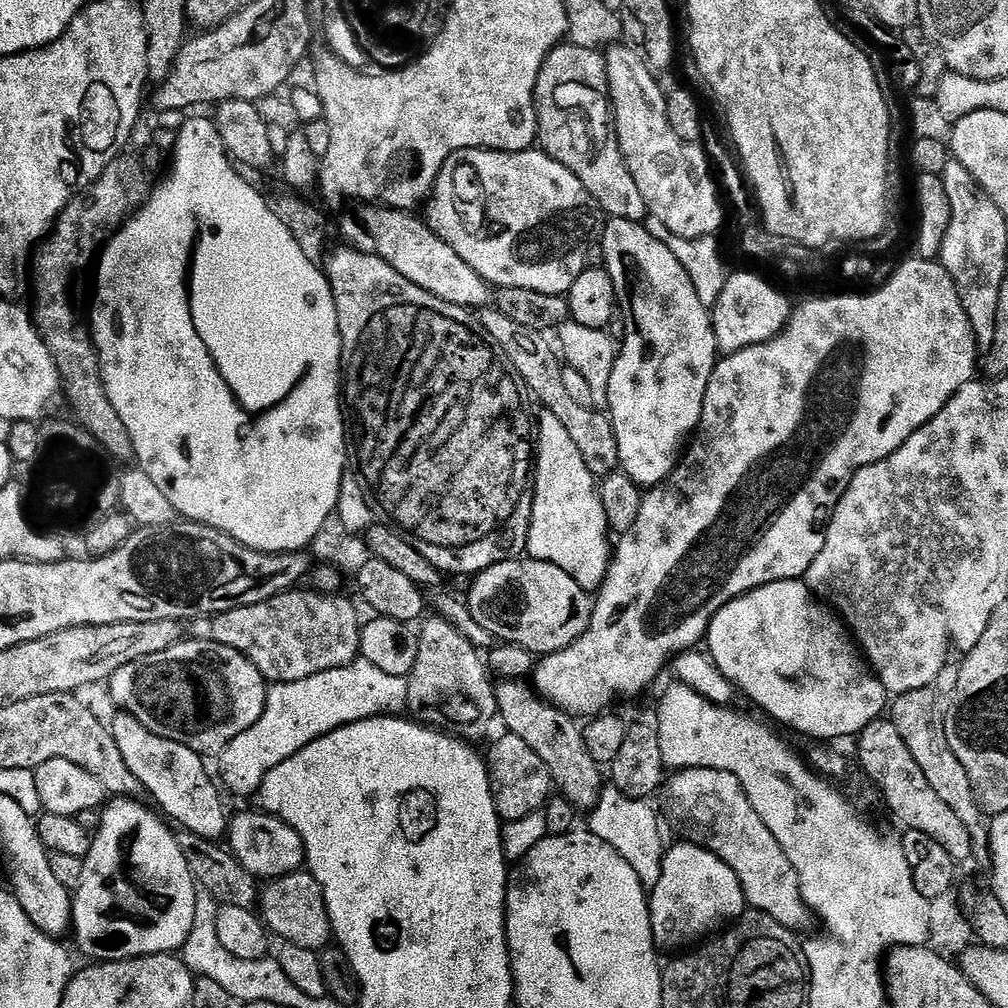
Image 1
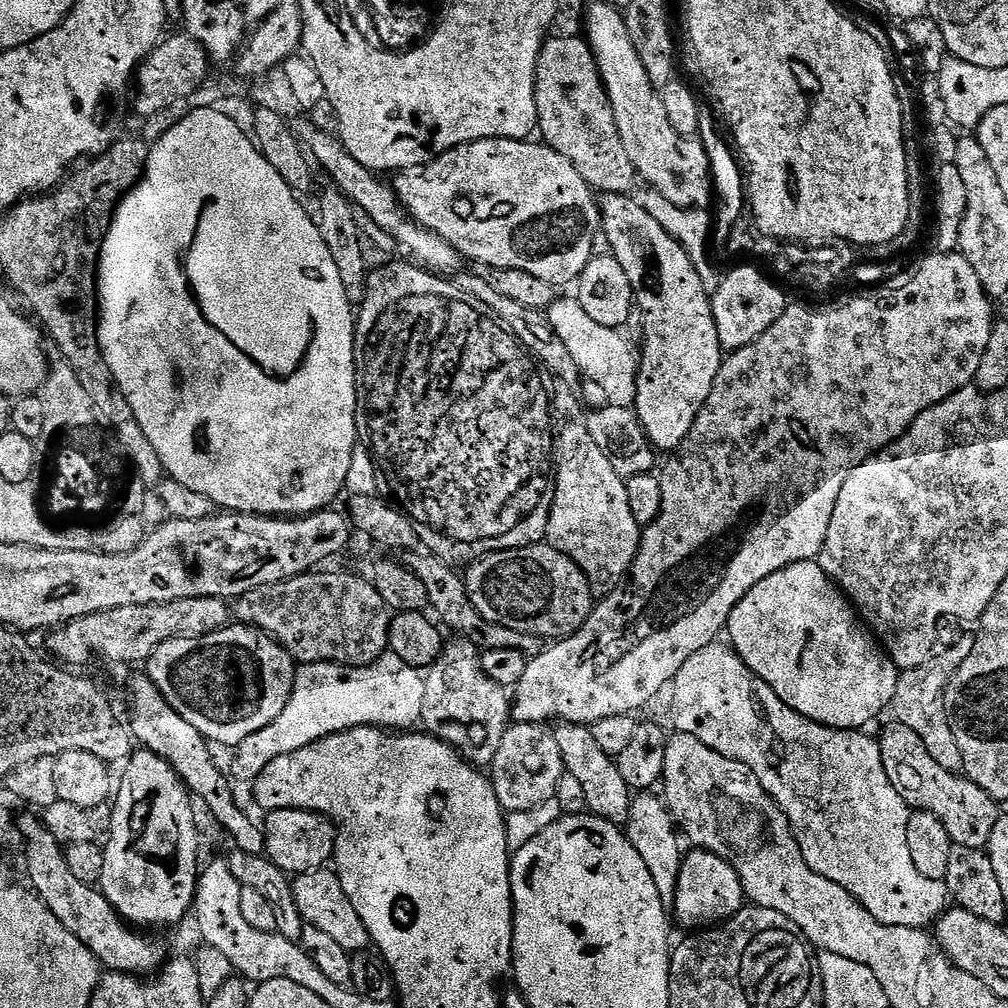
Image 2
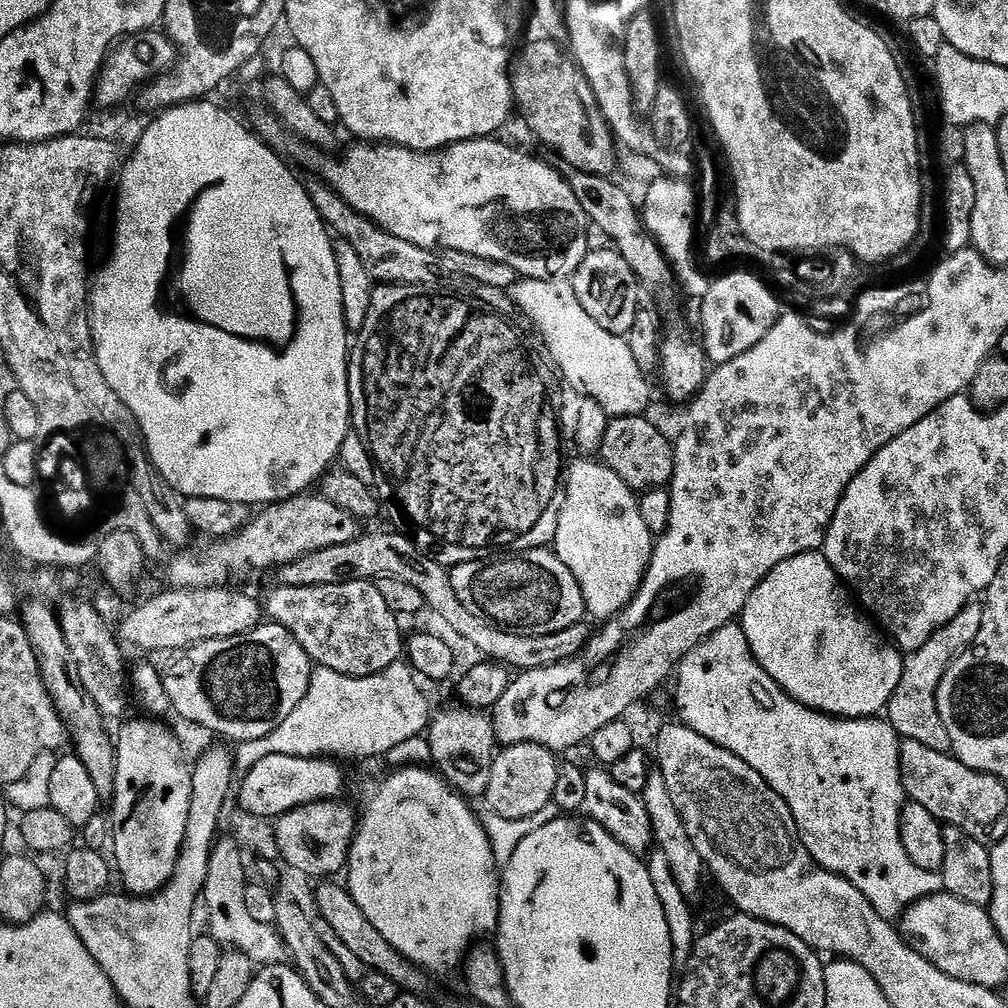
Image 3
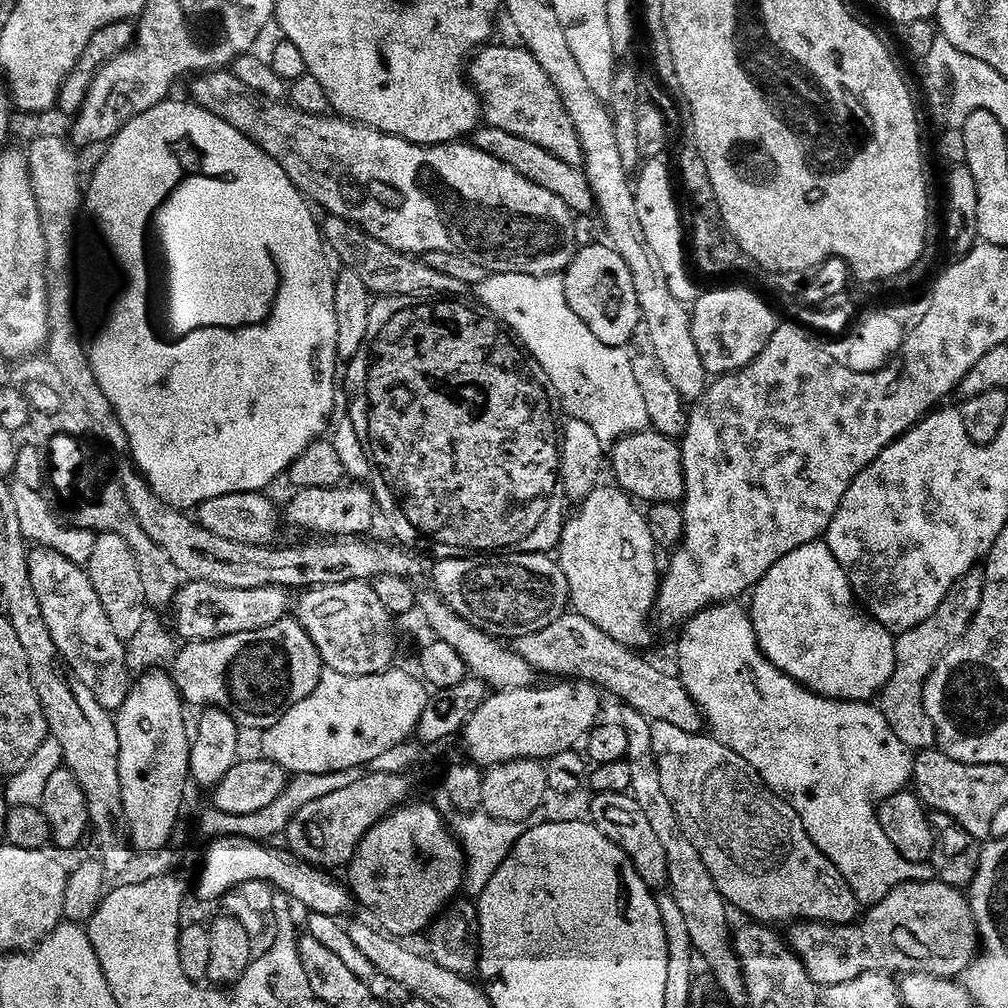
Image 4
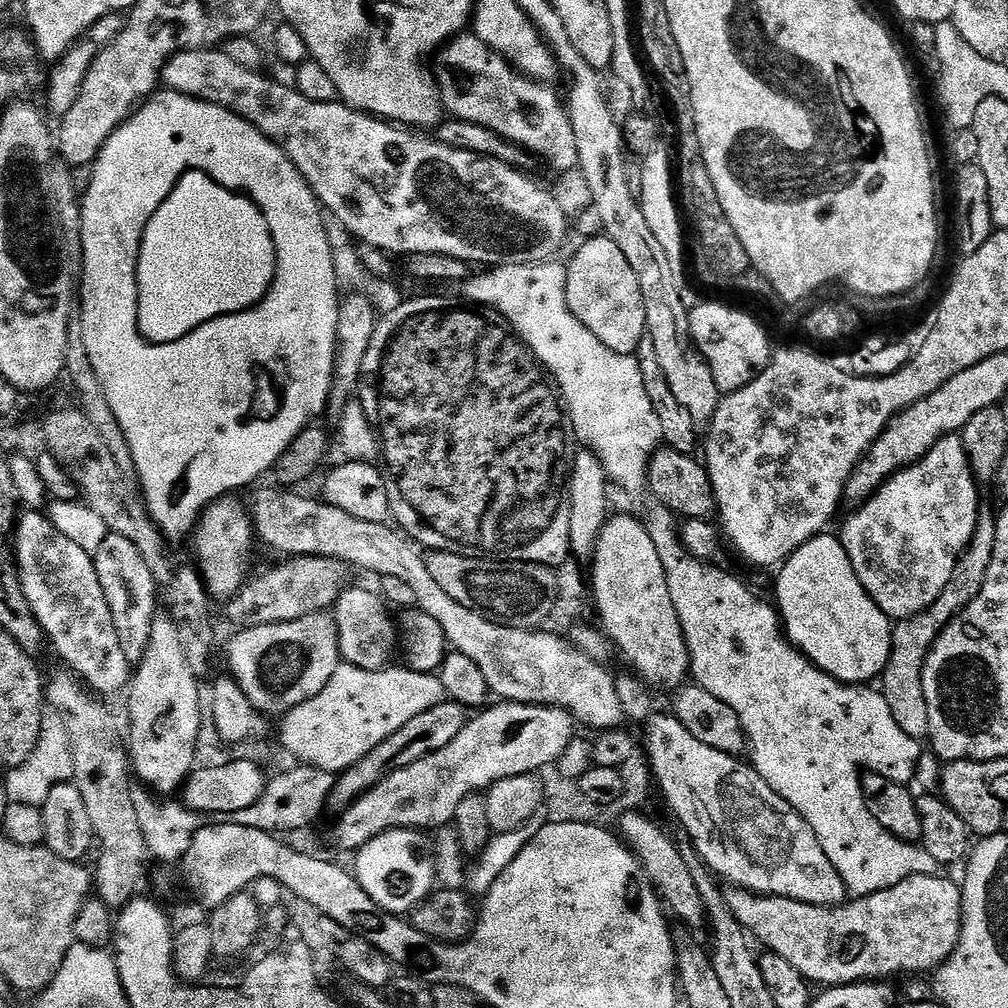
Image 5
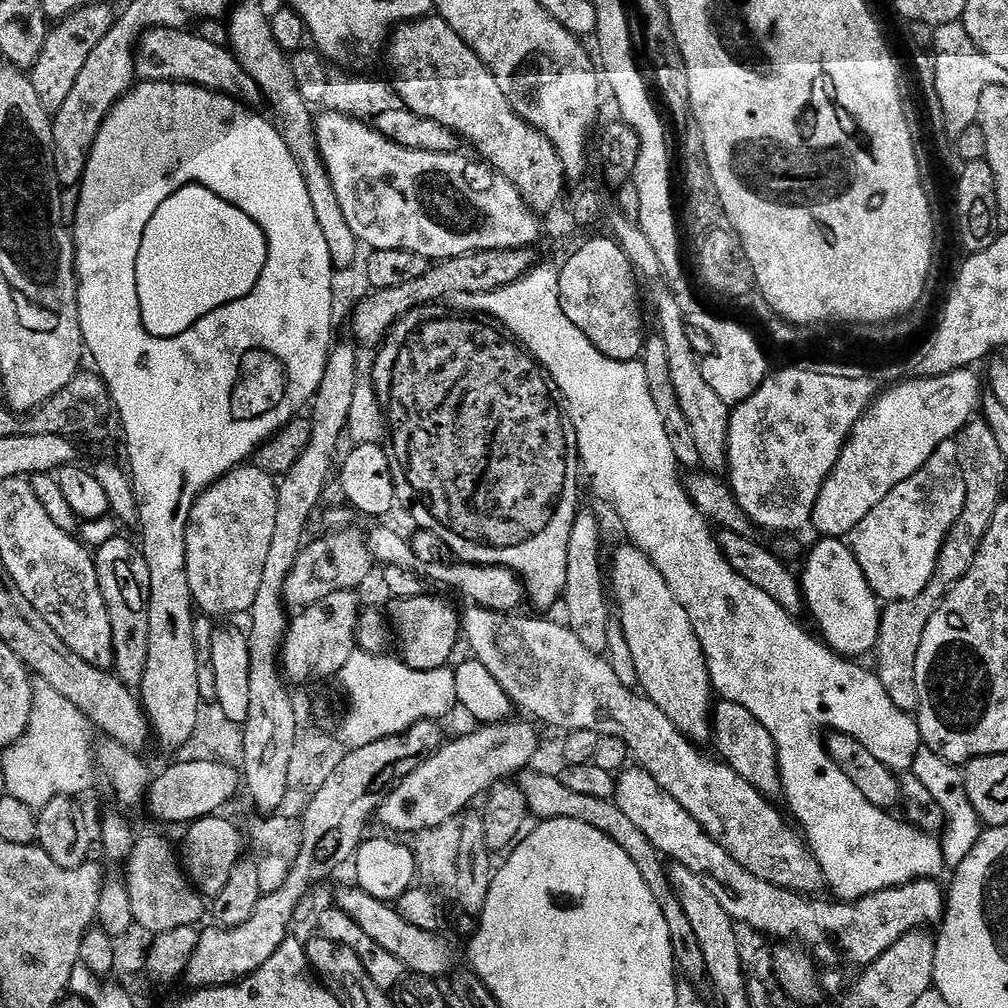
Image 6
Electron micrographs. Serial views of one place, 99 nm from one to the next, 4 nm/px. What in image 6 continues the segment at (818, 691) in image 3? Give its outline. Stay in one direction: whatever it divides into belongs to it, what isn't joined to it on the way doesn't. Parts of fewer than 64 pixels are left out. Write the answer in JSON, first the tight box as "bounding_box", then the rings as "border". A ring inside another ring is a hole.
{"bounding_box":[798,538,881,658],"border":[[[820,538],[817,541],[808,561],[807,556],[803,561],[804,573],[801,571],[798,576],[807,615],[812,615],[815,631],[836,655],[845,658],[860,658],[856,656],[867,652],[869,655],[880,637],[881,601],[872,593],[866,574],[862,574],[862,566],[858,566],[856,555],[843,539]]]}

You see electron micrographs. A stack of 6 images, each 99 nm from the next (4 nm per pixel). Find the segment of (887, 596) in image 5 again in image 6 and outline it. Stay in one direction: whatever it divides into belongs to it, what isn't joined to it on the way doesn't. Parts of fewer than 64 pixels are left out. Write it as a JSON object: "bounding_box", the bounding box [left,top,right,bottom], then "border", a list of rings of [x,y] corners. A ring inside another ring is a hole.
{"bounding_box":[851,439,966,601],"border":[[[955,439],[942,442],[921,469],[894,486],[852,531],[851,550],[872,593],[881,601],[917,600],[929,591],[928,583],[940,564],[940,551],[944,543],[949,543],[966,502],[966,485],[956,463],[956,448]]]}

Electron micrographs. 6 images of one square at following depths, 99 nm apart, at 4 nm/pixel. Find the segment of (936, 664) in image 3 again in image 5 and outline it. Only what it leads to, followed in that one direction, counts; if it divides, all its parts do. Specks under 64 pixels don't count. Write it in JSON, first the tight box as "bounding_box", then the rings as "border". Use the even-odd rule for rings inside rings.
{"bounding_box":[882,515,995,741],"border":[[[981,515],[972,535],[972,542],[958,561],[954,573],[955,582],[948,583],[930,607],[916,616],[901,619],[892,629],[892,653],[888,658],[888,665],[884,667],[882,691],[886,706],[890,706],[890,714],[894,714],[894,722],[898,722],[898,726],[902,726],[902,730],[906,730],[910,738],[923,741],[930,730],[930,716],[926,710],[926,694],[922,686],[924,660],[932,644],[940,636],[940,631],[978,594],[979,584],[984,580],[990,564],[995,533],[995,519],[991,515]]]}

